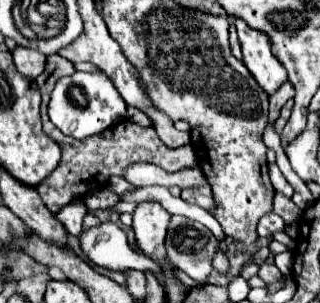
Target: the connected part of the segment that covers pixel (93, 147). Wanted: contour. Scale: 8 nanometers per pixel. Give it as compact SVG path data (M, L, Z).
M49 56L47 58L47 68L45 72L37 78L37 84L41 88L41 94L43 94L43 104L41 104L41 116L43 116L43 130L61 146L63 150L63 158L59 162L59 166L55 168L55 172L43 182L37 186L37 192L43 200L43 204L53 212L57 214L59 208L63 208L65 204L69 204L71 200L75 200L77 196L81 196L81 190L79 190L79 184L81 182L89 182L91 178L95 178L97 174L101 174L101 184L105 184L111 176L123 176L125 170L135 164L135 162L151 162L159 168L163 168L165 172L177 172L181 170L183 166L193 166L197 164L195 160L195 152L193 148L187 144L183 148L177 148L177 150L171 150L167 148L157 132L153 128L143 128L131 120L125 120L113 128L107 128L105 132L97 134L97 136L91 136L91 138L85 138L85 140L75 140L71 136L65 136L63 132L59 132L59 128L55 128L47 116L47 102L49 102L49 94L55 86L55 82L61 78L61 76L69 76L73 74L73 64L59 58L59 56Z

